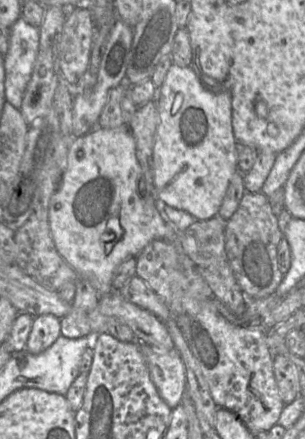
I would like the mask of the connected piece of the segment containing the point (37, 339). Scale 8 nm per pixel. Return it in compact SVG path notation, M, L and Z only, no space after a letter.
M47 314L34 317L26 348L30 354L38 355L48 349L61 335L60 319Z

